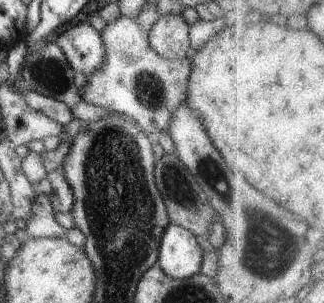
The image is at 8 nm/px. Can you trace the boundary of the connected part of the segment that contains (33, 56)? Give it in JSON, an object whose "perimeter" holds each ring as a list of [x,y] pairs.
{"perimeter":[[[49,40],[41,49],[26,54],[23,65],[21,65],[19,77],[21,77],[20,83],[29,87],[30,90],[68,105],[69,109],[73,111],[75,119],[81,119],[81,121],[89,123],[108,116],[111,113],[110,110],[88,104],[80,96],[75,82],[73,82],[74,72],[63,50],[55,42]]]}

